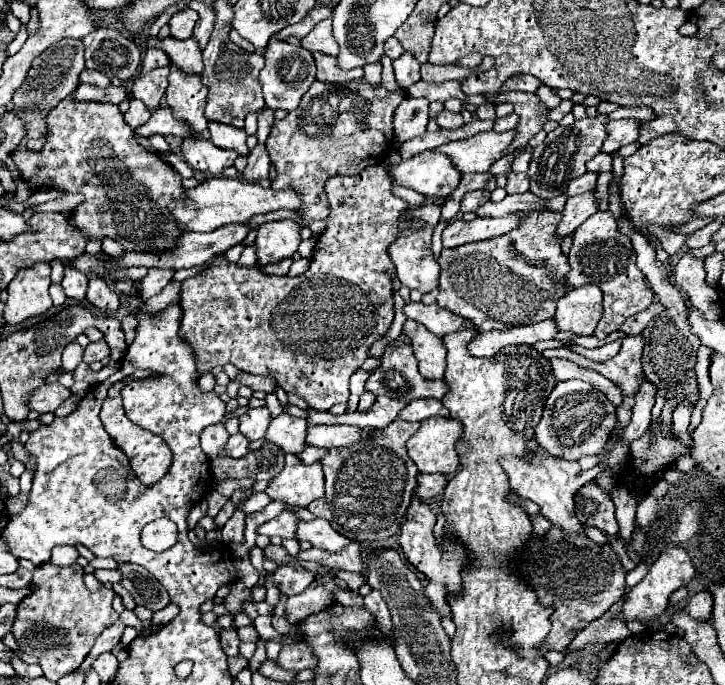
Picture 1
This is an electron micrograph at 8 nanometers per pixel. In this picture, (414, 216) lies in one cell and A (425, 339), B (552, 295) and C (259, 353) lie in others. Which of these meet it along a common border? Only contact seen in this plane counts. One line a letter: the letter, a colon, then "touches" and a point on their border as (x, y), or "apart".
A: apart
B: touches (439, 273)
C: touches (393, 242)

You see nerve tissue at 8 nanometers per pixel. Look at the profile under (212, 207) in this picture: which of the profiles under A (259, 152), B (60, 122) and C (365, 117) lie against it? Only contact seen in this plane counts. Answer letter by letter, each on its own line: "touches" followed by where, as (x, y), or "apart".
A: touches (247, 181)
B: touches (173, 214)
C: touches (295, 191)

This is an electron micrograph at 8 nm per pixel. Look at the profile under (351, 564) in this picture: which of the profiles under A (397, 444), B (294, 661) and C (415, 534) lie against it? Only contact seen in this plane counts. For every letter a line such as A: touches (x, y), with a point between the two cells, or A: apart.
A: touches (357, 541)
B: apart
C: apart

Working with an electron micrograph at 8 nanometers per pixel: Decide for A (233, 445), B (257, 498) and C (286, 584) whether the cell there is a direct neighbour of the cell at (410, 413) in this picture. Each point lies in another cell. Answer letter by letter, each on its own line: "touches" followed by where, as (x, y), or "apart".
A: apart
B: apart
C: apart

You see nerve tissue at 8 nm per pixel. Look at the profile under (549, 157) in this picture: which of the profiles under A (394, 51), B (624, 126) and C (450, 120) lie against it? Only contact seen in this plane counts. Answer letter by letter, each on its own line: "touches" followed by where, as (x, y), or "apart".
A: apart
B: touches (606, 135)
C: apart

